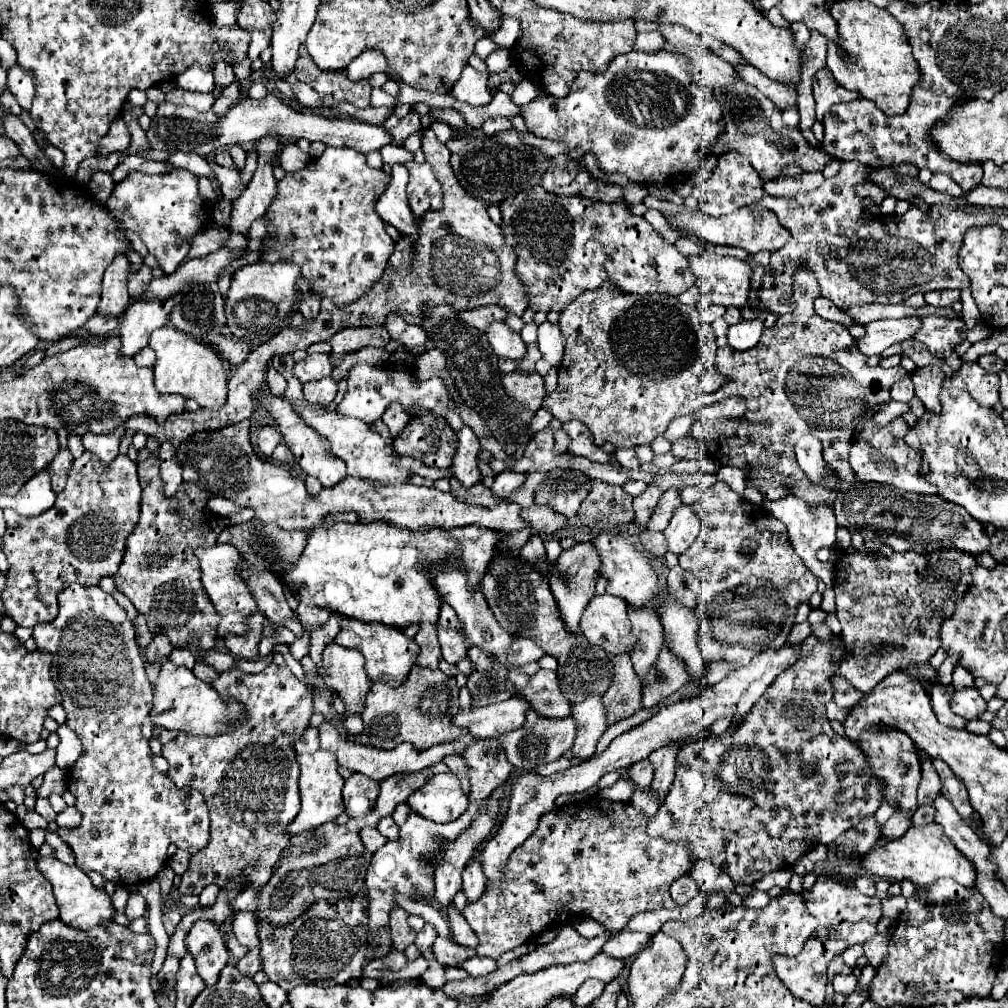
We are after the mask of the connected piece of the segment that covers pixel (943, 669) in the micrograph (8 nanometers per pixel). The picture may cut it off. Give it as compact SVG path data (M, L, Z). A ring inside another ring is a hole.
M959 654L948 656L937 670L937 683L947 686L952 682L952 674L959 661Z

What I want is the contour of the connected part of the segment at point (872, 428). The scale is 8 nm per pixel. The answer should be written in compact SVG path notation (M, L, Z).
M901 416L885 426L879 426L873 420L869 420L867 424L869 428L865 430L865 436L859 436L851 446L851 468L855 470L857 480L875 480L881 484L893 484L897 488L913 490L919 494L937 494L935 486L927 484L917 476L917 470L921 466L921 452L907 446L903 440L909 430L909 424Z

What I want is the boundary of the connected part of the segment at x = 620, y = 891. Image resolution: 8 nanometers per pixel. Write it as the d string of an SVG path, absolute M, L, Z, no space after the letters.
M591 798L583 804L567 804L563 808L553 808L551 812L543 814L543 818L539 820L539 826L537 830L527 838L527 842L523 842L523 846L519 846L519 850L513 850L507 866L505 866L505 876L503 876L503 882L497 890L491 890L491 892L485 892L477 902L471 902L465 906L463 910L463 916L465 920L469 922L469 926L475 930L477 938L479 938L479 946L477 946L477 956L489 956L493 960L497 960L499 956L503 956L505 952L511 952L515 950L517 946L525 944L525 942L531 942L535 940L539 934L543 934L545 930L553 928L553 926L559 926L561 920L559 916L565 912L567 914L567 922L569 924L575 924L579 920L595 920L599 922L601 926L605 926L605 930L609 932L615 932L615 930L621 930L629 918L633 918L635 914L639 912L647 912L647 910L657 910L657 908L673 908L675 902L673 898L669 896L669 886L683 874L687 874L691 870L691 850L687 850L687 842L667 842L663 838L651 838L647 834L647 822L649 822L651 816L647 816L645 812L637 810L635 806L631 806L629 802L613 802L613 800L605 800L605 798Z

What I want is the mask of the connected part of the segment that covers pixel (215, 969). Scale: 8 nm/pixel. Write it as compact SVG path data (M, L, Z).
M197 920L185 938L185 946L193 956L197 972L205 980L205 984L215 984L221 968L229 958L225 934L221 932L221 928L215 926L215 922Z

